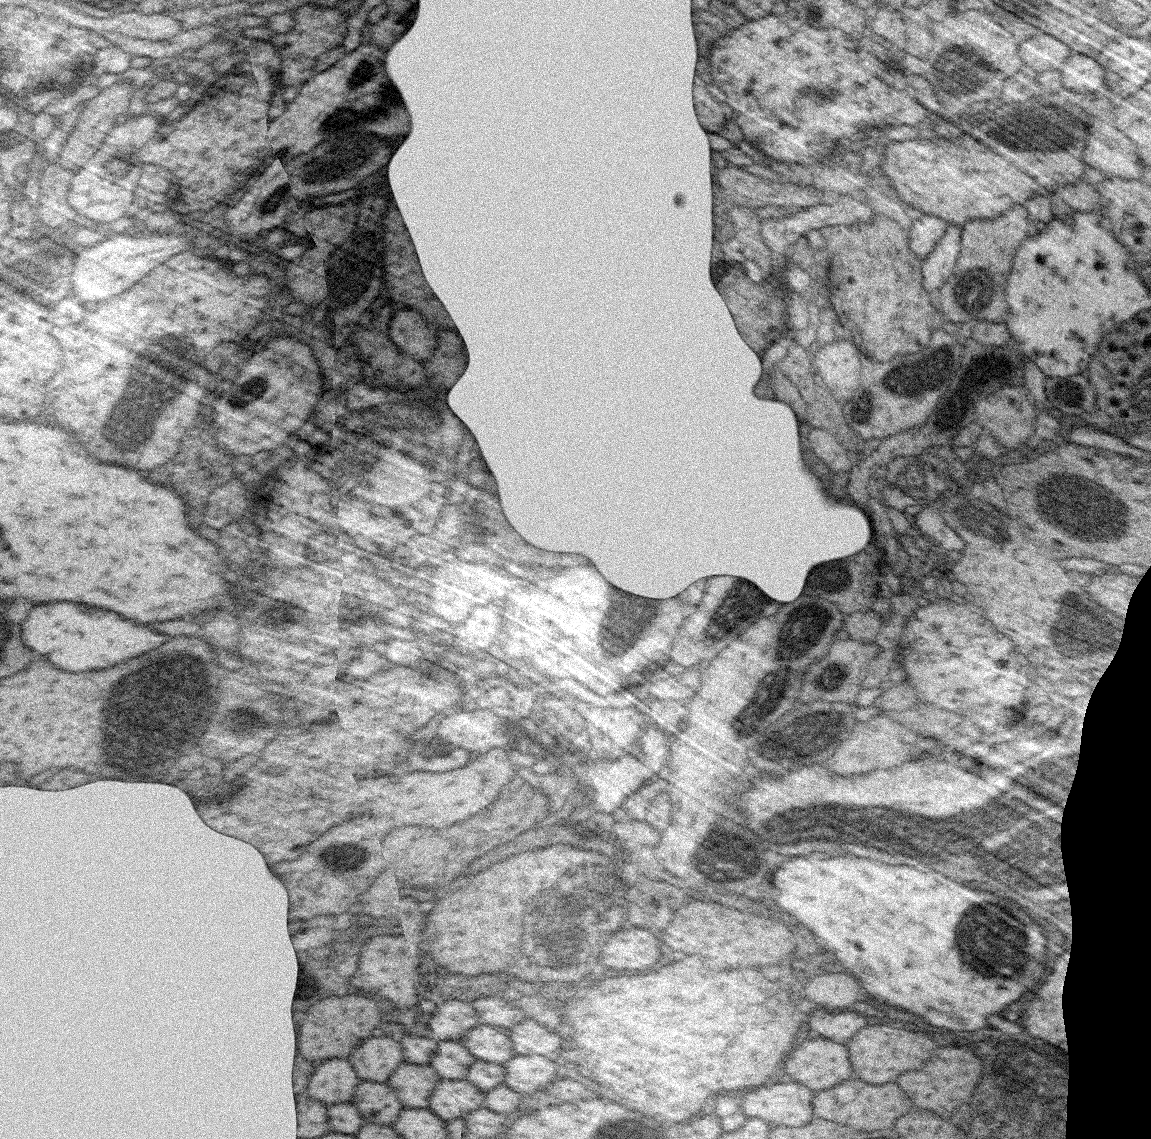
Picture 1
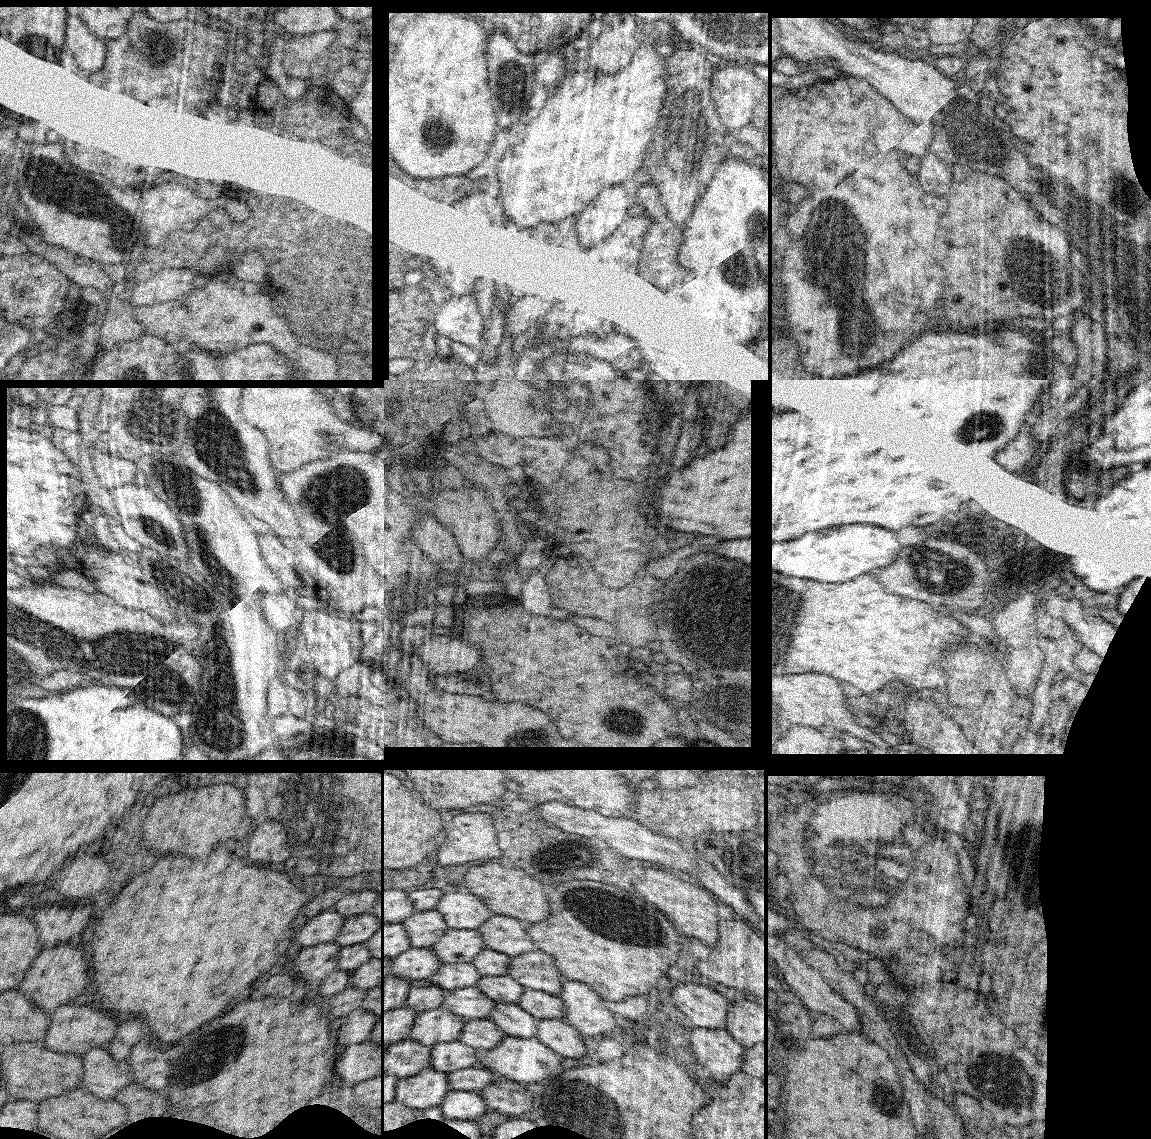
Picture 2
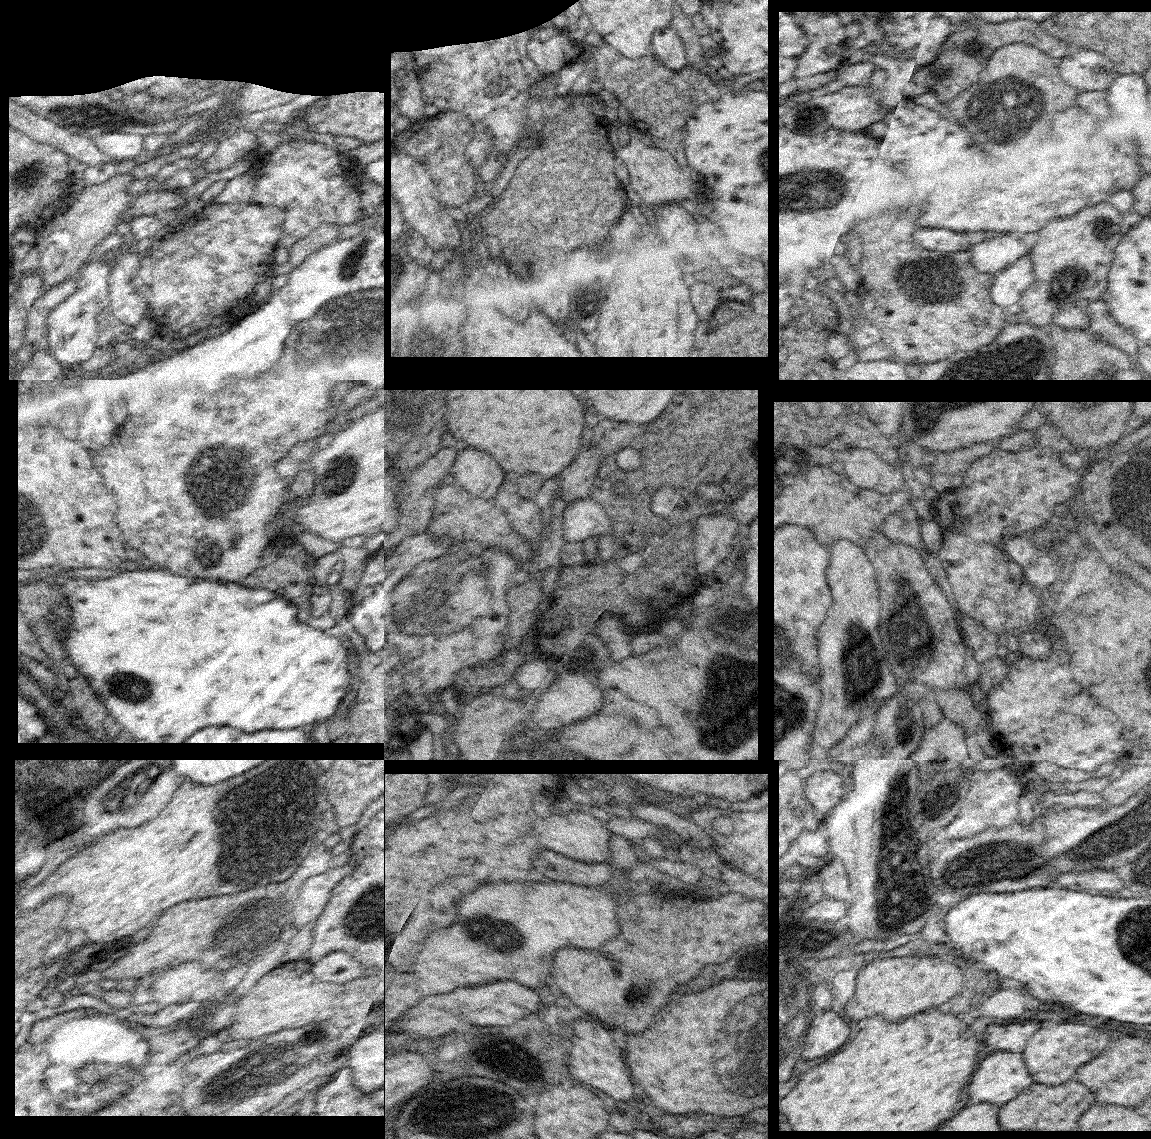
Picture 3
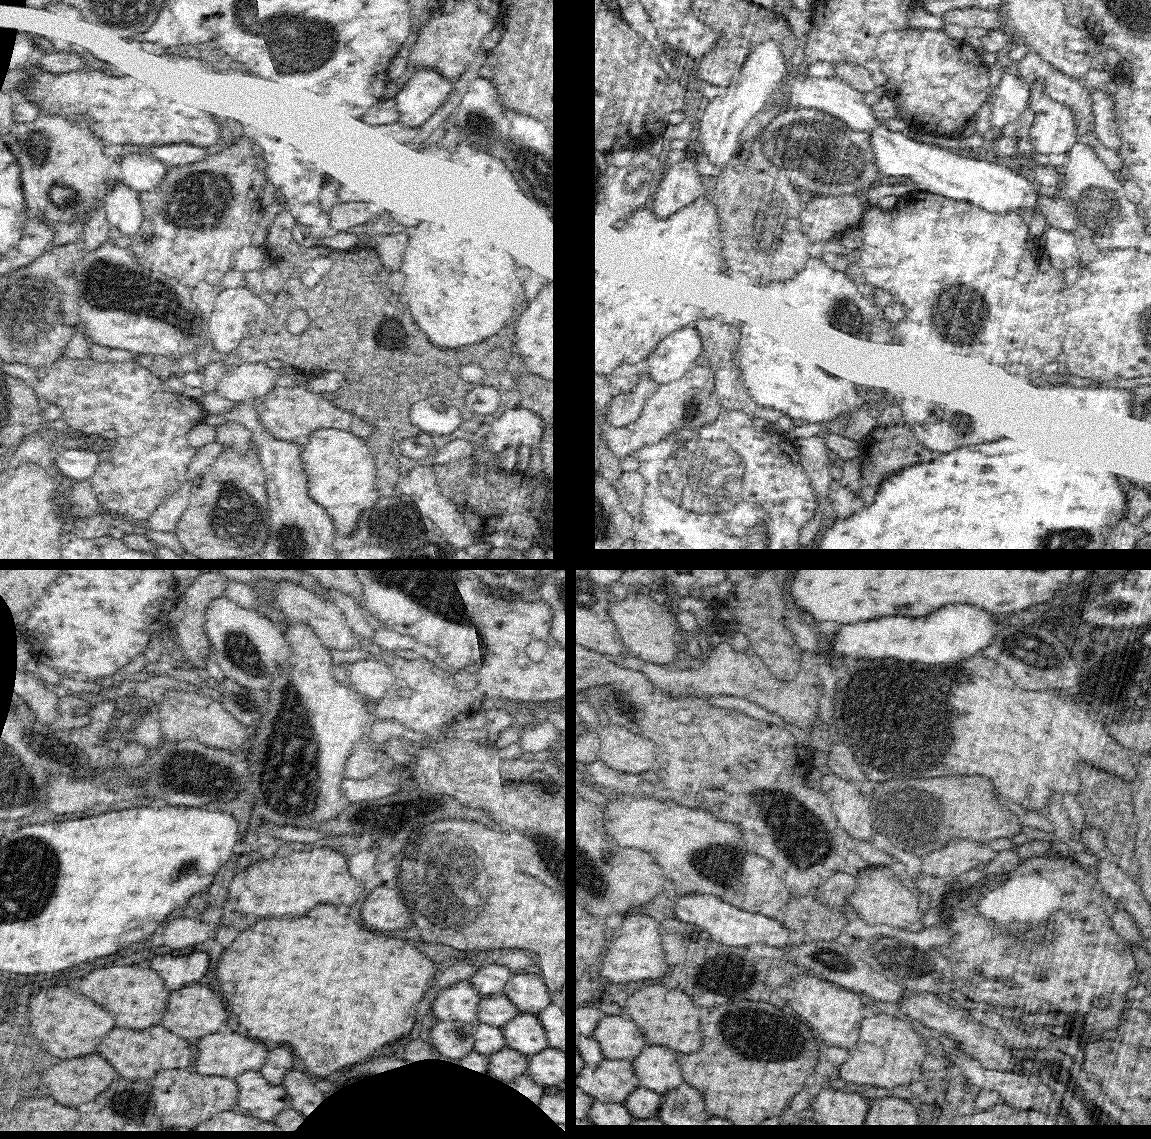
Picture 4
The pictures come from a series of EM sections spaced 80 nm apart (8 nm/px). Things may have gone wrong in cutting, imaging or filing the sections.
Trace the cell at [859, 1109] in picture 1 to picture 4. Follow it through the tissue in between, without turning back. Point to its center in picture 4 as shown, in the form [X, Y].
[135, 1055]

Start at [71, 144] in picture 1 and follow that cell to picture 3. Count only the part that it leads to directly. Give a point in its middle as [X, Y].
[67, 240]

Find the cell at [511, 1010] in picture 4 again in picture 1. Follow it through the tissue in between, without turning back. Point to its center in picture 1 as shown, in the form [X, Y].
[487, 1043]

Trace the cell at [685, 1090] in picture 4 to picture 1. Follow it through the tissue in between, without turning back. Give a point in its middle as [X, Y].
[307, 1120]

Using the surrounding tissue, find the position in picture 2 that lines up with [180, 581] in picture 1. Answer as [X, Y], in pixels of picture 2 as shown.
[725, 500]

